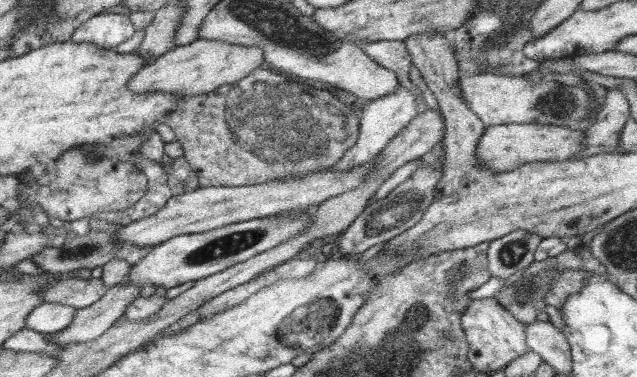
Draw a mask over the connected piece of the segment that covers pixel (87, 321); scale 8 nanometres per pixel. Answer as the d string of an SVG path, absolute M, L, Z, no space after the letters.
M127 283L108 287L107 292L91 306L77 309L67 328L44 335L52 343L57 343L60 350L69 343L96 340L124 315L125 309L140 296L139 293L140 289Z

